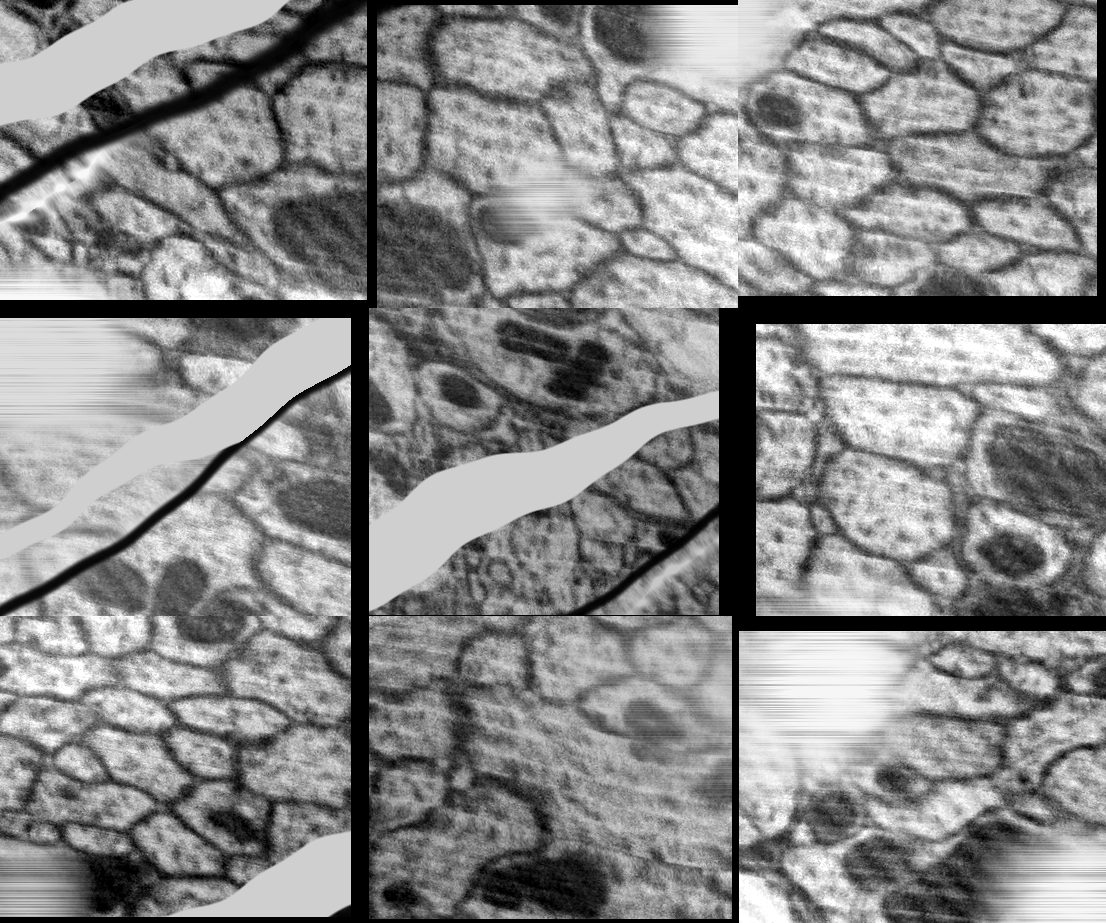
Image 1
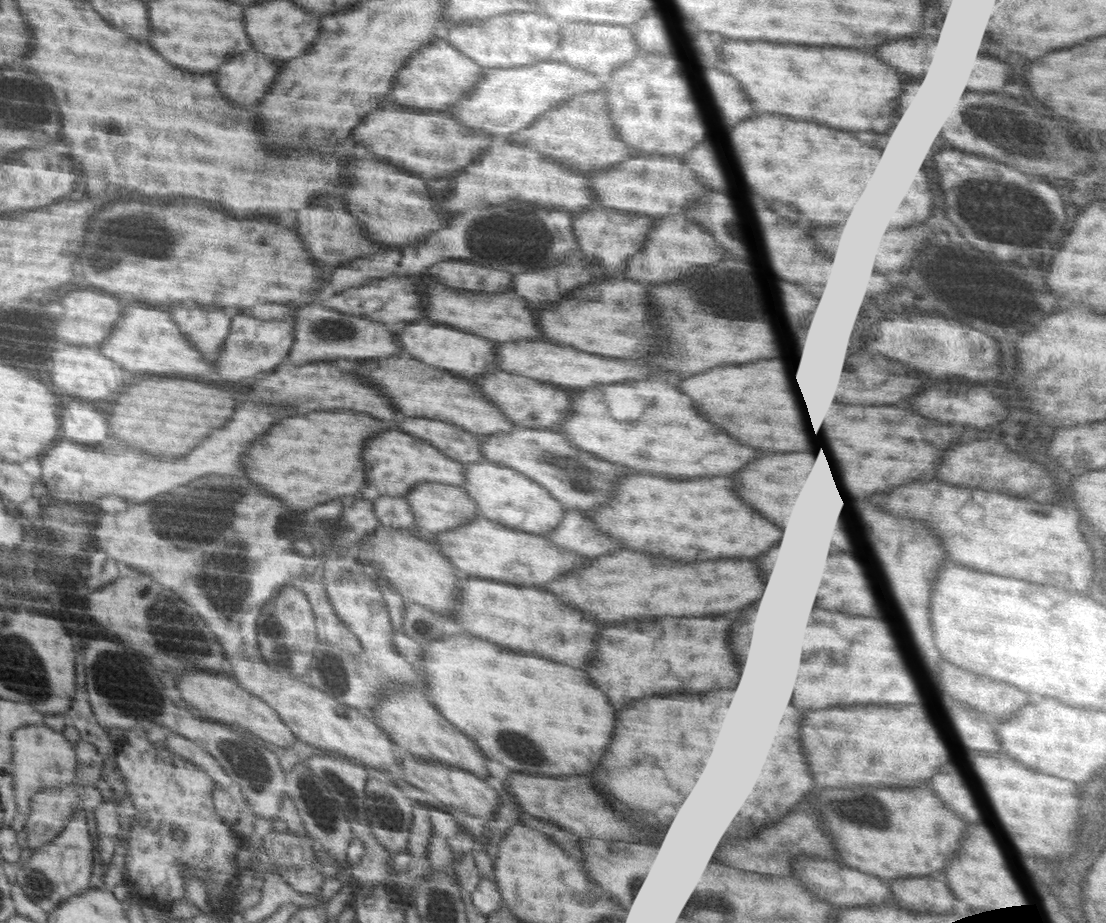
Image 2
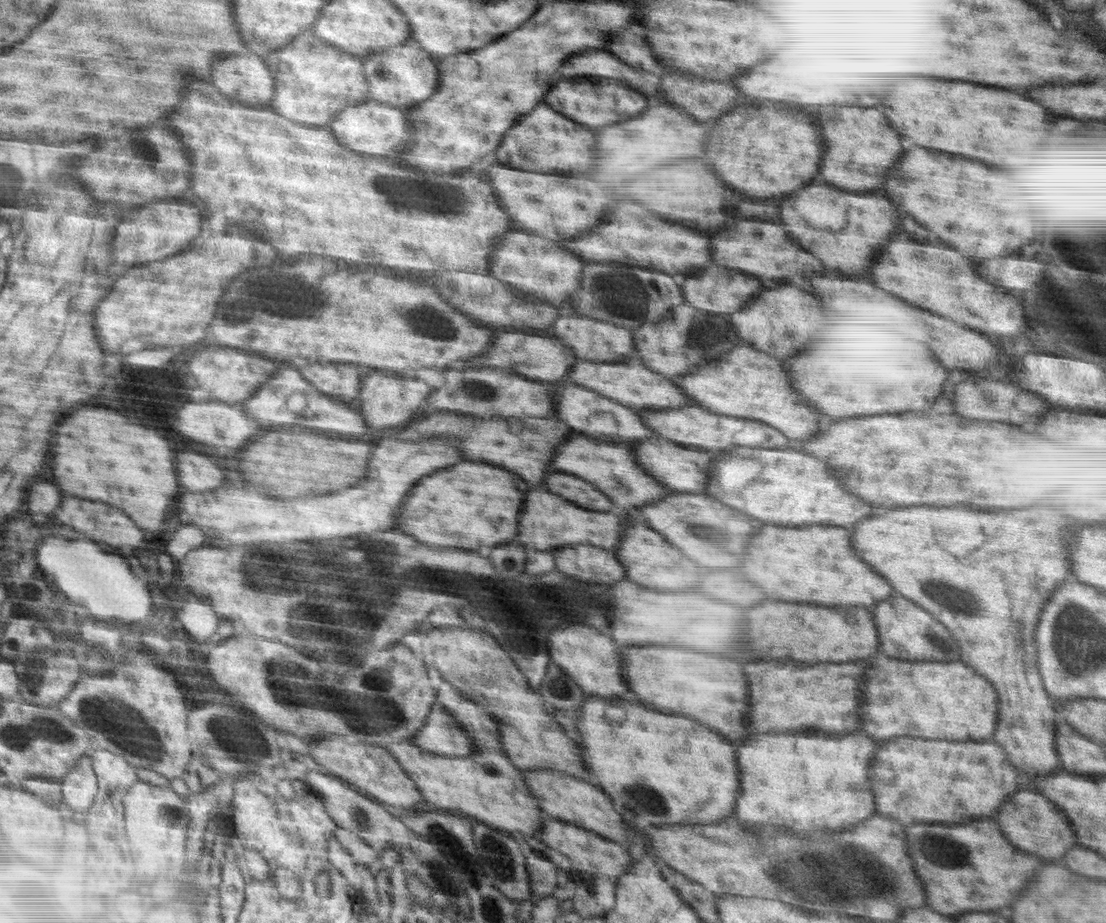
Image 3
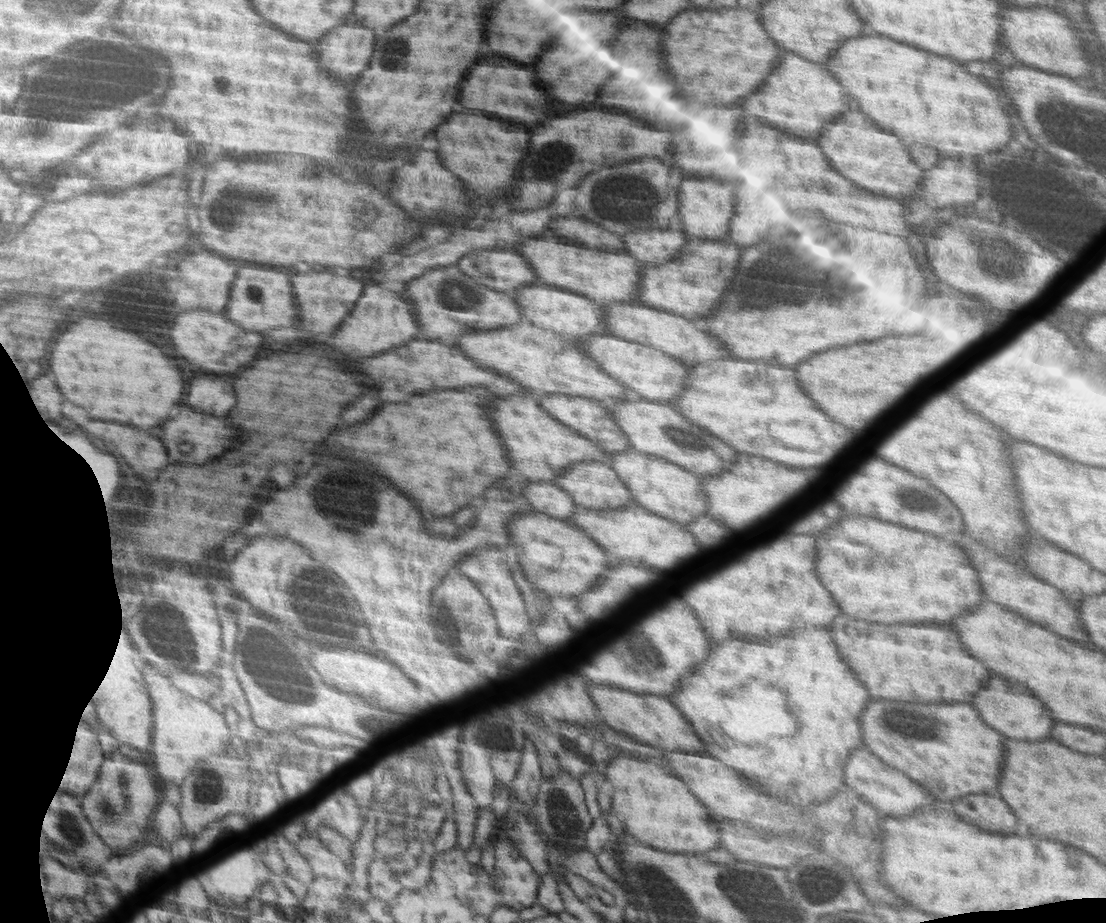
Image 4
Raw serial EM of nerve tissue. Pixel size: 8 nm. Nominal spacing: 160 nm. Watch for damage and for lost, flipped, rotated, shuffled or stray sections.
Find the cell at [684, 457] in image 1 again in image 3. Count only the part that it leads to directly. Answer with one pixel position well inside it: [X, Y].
[443, 736]

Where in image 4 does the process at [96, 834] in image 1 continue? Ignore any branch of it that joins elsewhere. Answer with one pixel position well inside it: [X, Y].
[593, 485]

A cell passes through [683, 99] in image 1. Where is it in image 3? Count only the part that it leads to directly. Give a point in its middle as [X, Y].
[1100, 721]

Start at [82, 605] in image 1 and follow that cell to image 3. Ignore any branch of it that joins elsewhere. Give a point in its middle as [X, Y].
[909, 632]

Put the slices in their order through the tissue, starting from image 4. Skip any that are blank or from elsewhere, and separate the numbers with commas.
4, 2, 3, 1

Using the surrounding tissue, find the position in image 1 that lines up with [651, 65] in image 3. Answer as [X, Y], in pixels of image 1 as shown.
[892, 31]

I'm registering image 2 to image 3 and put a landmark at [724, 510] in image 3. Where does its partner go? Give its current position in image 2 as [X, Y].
[627, 455]

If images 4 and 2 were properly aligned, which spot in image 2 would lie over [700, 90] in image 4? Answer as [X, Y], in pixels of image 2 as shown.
[615, 143]

